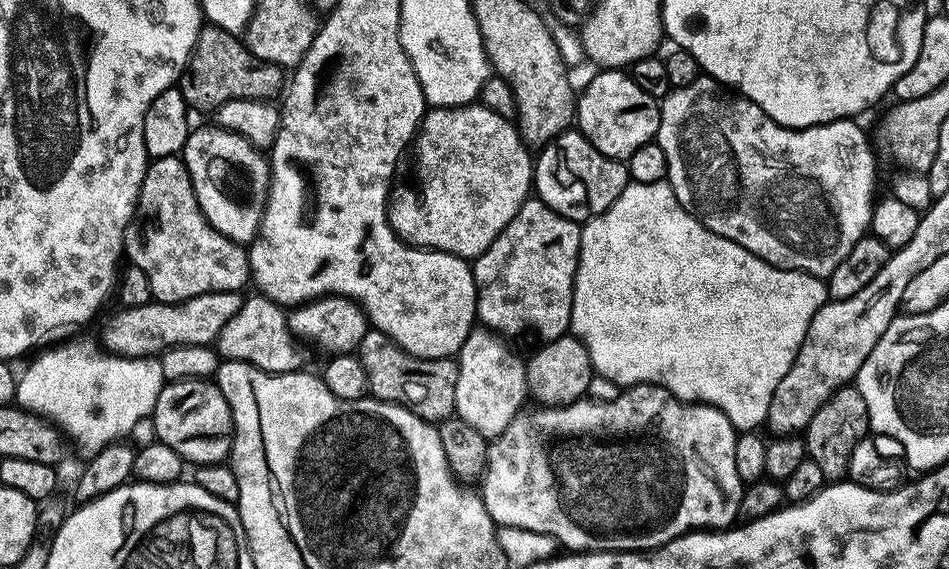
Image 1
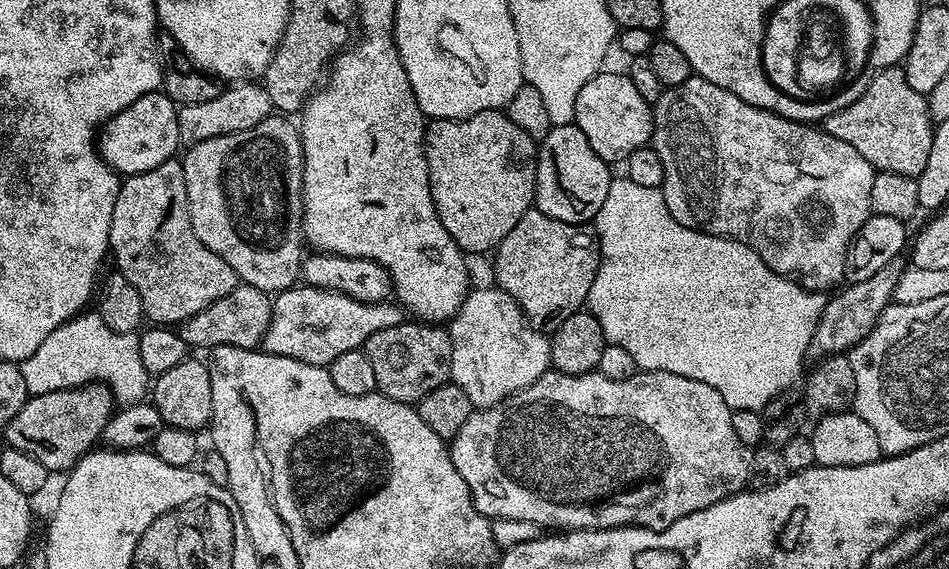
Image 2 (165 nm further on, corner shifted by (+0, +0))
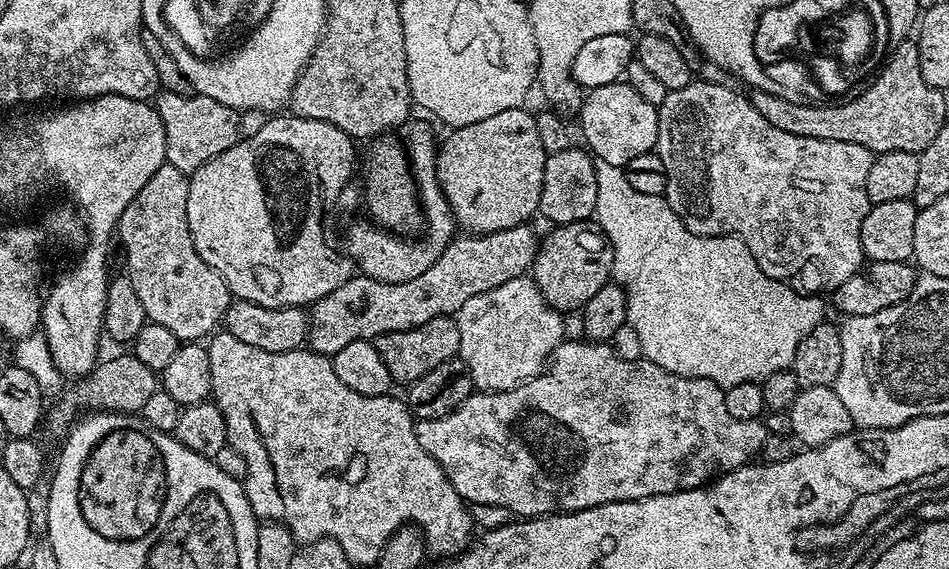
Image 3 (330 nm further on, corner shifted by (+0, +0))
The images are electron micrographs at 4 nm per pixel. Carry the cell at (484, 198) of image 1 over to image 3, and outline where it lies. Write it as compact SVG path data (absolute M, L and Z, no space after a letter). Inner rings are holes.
M527 107L502 110L491 118L482 118L470 126L451 129L448 137L439 141L436 150L436 173L440 189L450 202L457 225L473 236L494 234L498 230L510 230L510 226L528 224L531 216L540 211L542 198L542 174L546 170L548 151L538 138L535 115Z

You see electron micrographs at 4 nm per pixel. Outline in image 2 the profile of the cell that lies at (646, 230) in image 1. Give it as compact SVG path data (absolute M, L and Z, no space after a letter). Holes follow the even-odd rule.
M626 178L613 179L610 194L606 194L606 202L602 202L602 210L598 210L596 215L594 235L600 249L600 265L598 274L594 274L594 286L590 286L586 308L594 314L594 318L598 318L598 326L602 326L605 341L627 350L634 358L637 369L645 372L682 374L682 378L706 382L706 386L714 386L714 390L722 394L728 408L755 412L767 409L778 393L789 391L795 385L792 383L801 379L805 371L804 360L809 359L808 347L814 338L814 330L822 318L822 310L826 303L824 292L812 292L787 276L779 276L774 270L770 270L770 266L766 266L766 262L762 262L762 258L754 249L742 242L725 236L711 236L690 226L682 226L682 222L678 222L674 214L670 214L661 189L638 186L638 182L630 182Z

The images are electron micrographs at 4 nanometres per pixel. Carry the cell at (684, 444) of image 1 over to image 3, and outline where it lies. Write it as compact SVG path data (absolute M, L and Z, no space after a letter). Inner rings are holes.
M565 339L550 354L544 363L544 369L525 384L511 388L505 392L473 391L472 395L462 402L450 414L442 418L416 420L418 442L422 442L422 450L442 466L446 478L458 490L458 494L469 505L489 504L490 506L506 506L513 517L531 518L533 516L551 516L557 512L577 512L594 506L602 506L610 502L626 502L650 498L654 494L674 494L682 490L705 487L713 478L719 478L726 472L741 468L753 458L759 457L762 442L770 435L768 425L763 419L743 420L734 418L726 411L724 389L706 378L686 378L678 374L670 374L670 370L662 370L654 362L646 359L627 360L618 358L618 354L608 342L589 342L587 339Z

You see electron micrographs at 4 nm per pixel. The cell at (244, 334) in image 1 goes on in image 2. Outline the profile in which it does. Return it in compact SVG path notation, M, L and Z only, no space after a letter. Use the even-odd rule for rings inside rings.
M293 286L275 293L270 326L264 335L262 348L282 358L298 358L298 362L327 366L338 358L338 354L363 349L370 334L378 334L378 330L398 326L405 320L405 311L396 302L367 304L334 290Z

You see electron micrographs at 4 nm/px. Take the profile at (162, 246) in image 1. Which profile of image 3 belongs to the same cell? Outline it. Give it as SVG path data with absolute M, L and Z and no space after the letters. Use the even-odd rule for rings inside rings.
M167 162L154 170L150 182L122 210L118 244L120 240L128 263L126 274L134 282L134 291L149 321L166 326L181 342L200 342L221 327L234 297L224 279L206 266L198 250L194 250L194 238L190 238L190 226L186 222L187 193L188 176L182 170Z

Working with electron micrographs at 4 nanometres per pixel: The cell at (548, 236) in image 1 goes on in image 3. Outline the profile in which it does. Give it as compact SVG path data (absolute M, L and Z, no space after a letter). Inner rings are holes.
M588 222L561 224L551 229L548 237L539 241L530 278L550 307L561 314L579 313L610 282L612 247L599 227Z

